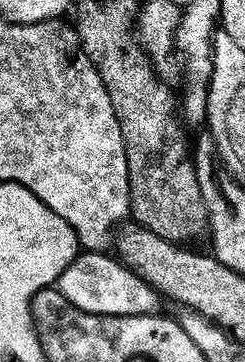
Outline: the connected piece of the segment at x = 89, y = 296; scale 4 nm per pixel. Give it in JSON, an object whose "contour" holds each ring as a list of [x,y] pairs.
{"contour":[[[103,251],[77,254],[75,261],[57,277],[54,287],[67,303],[91,315],[151,315],[161,310],[161,296],[119,259]]]}

